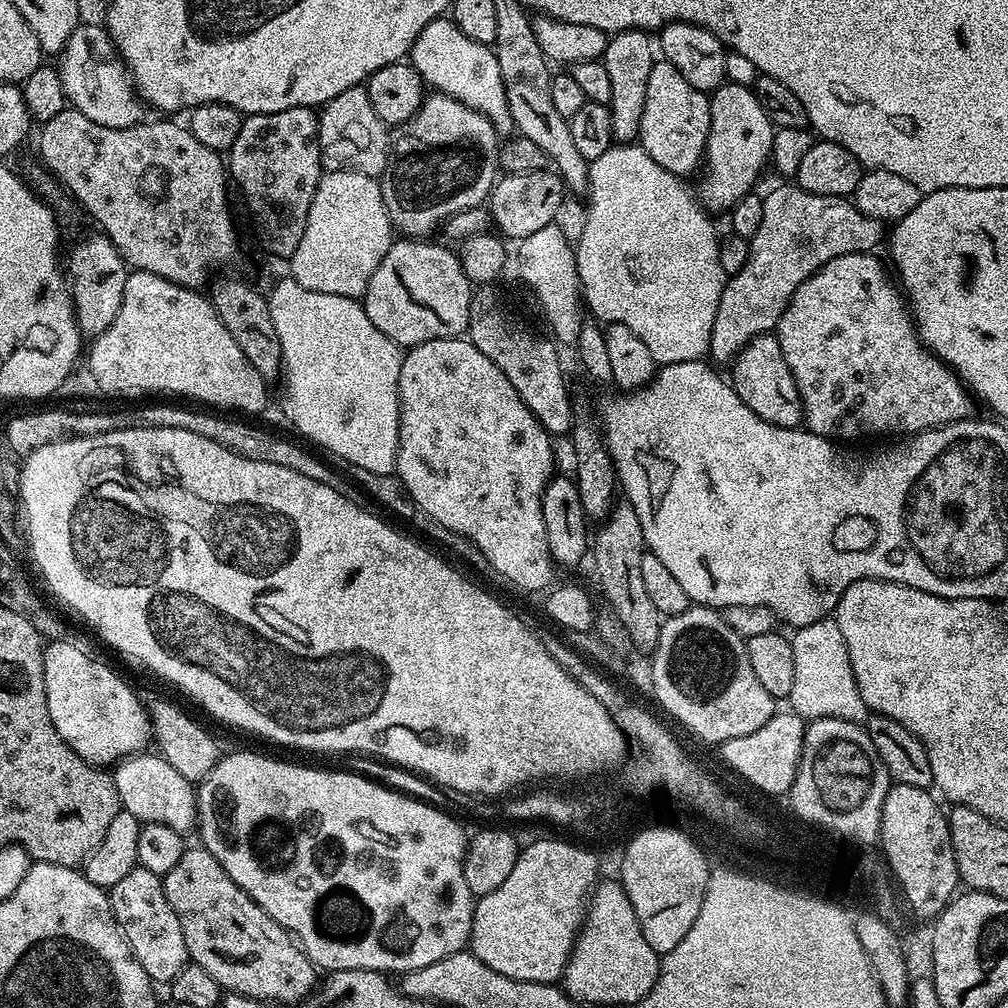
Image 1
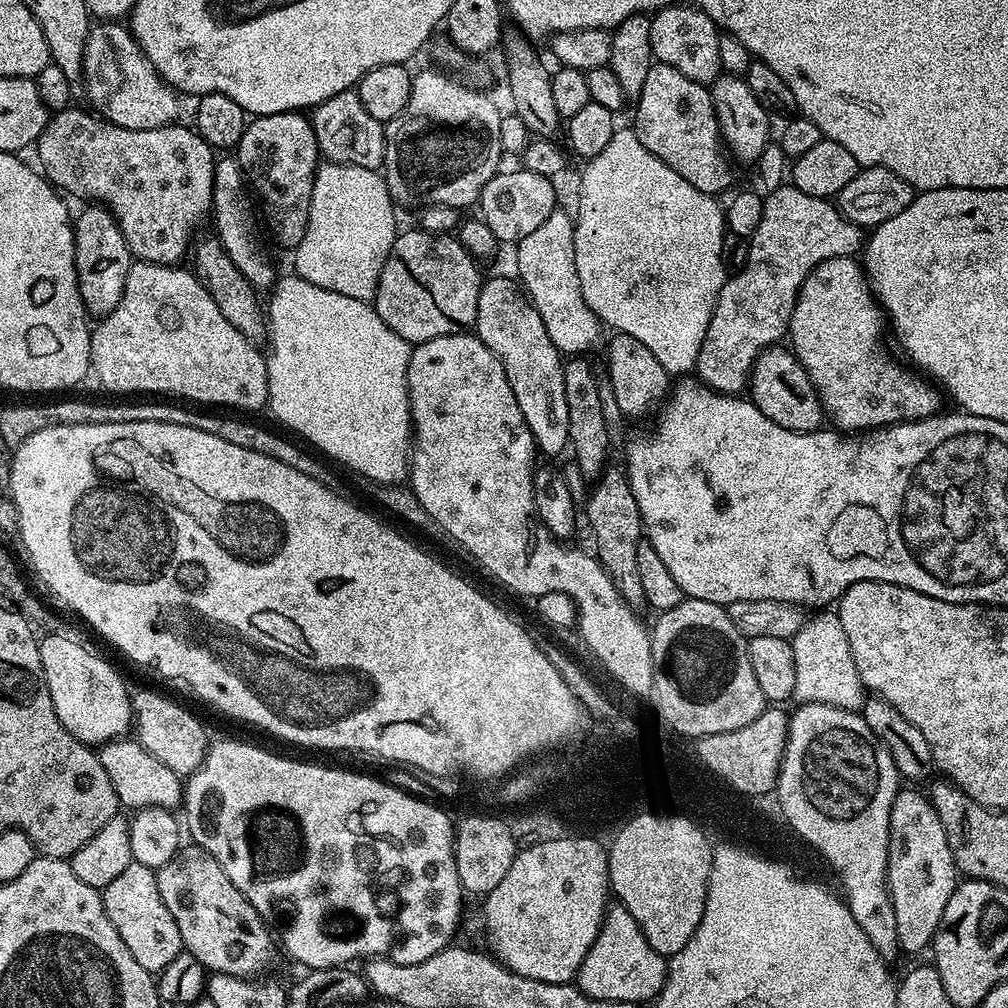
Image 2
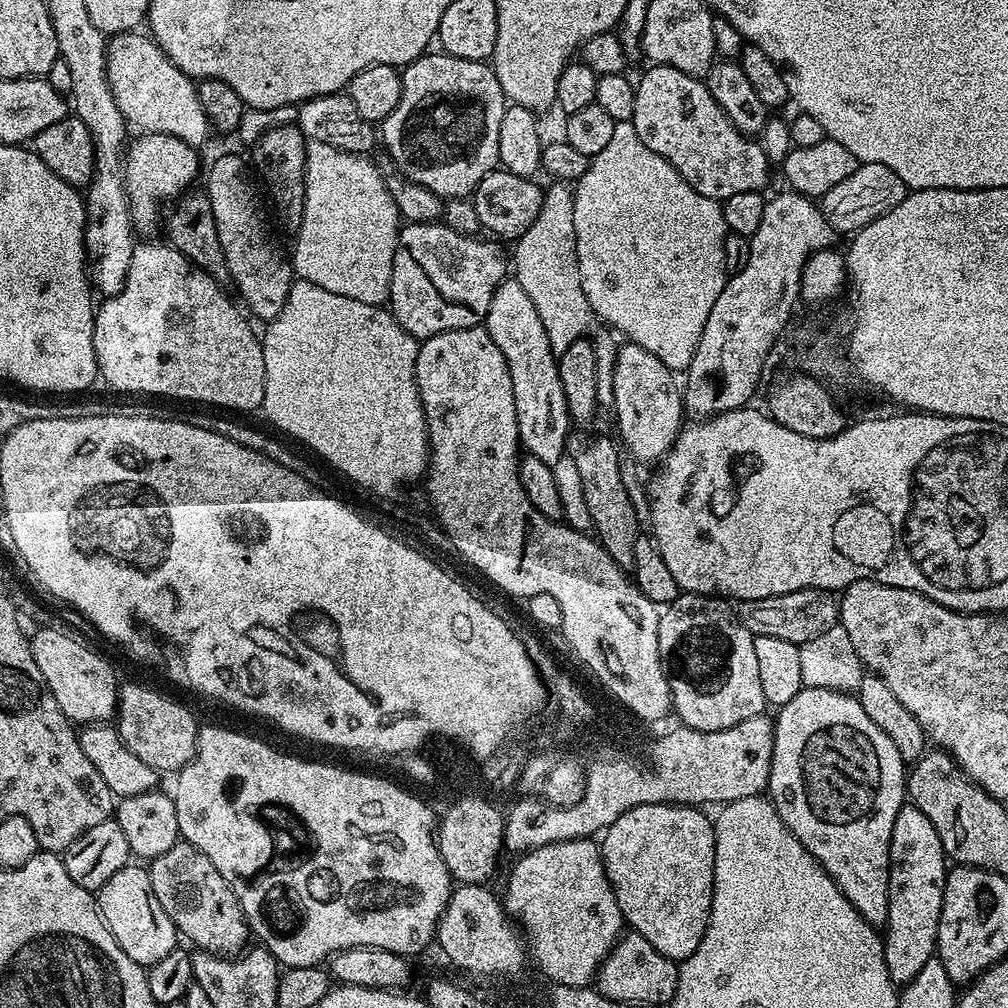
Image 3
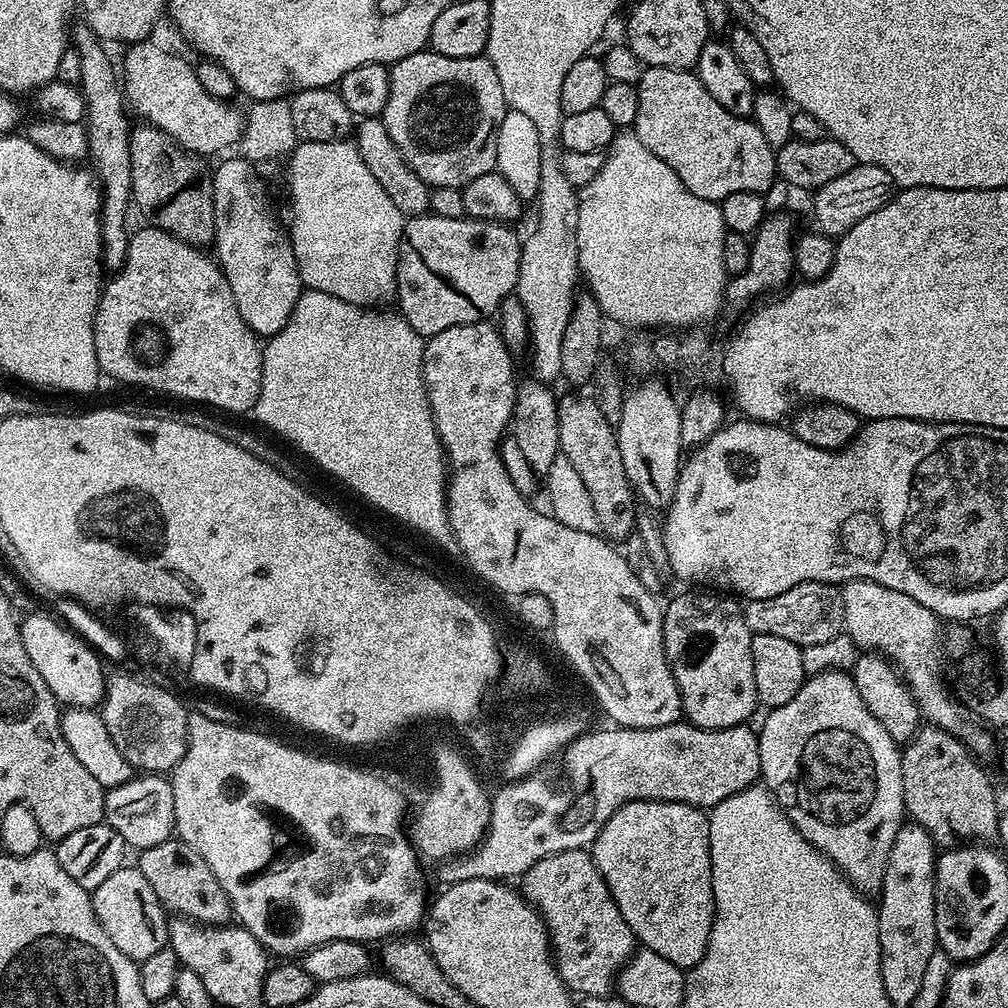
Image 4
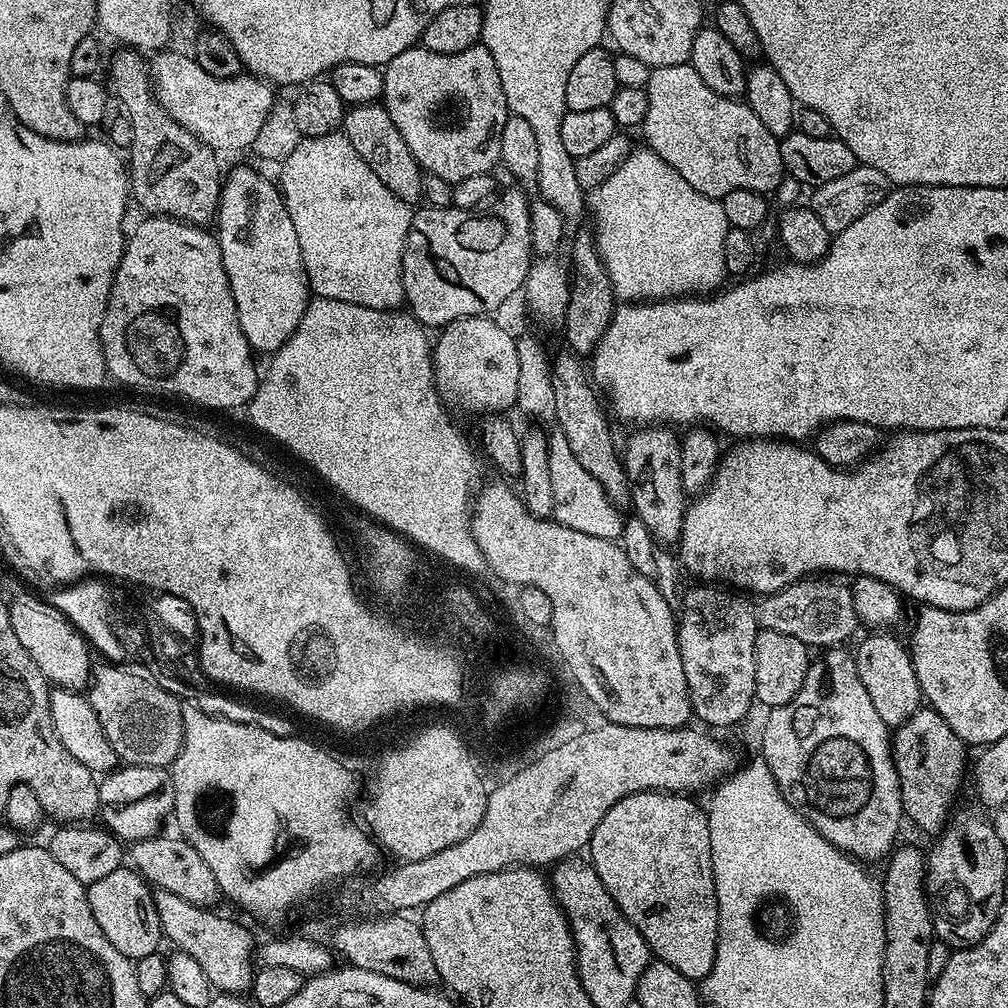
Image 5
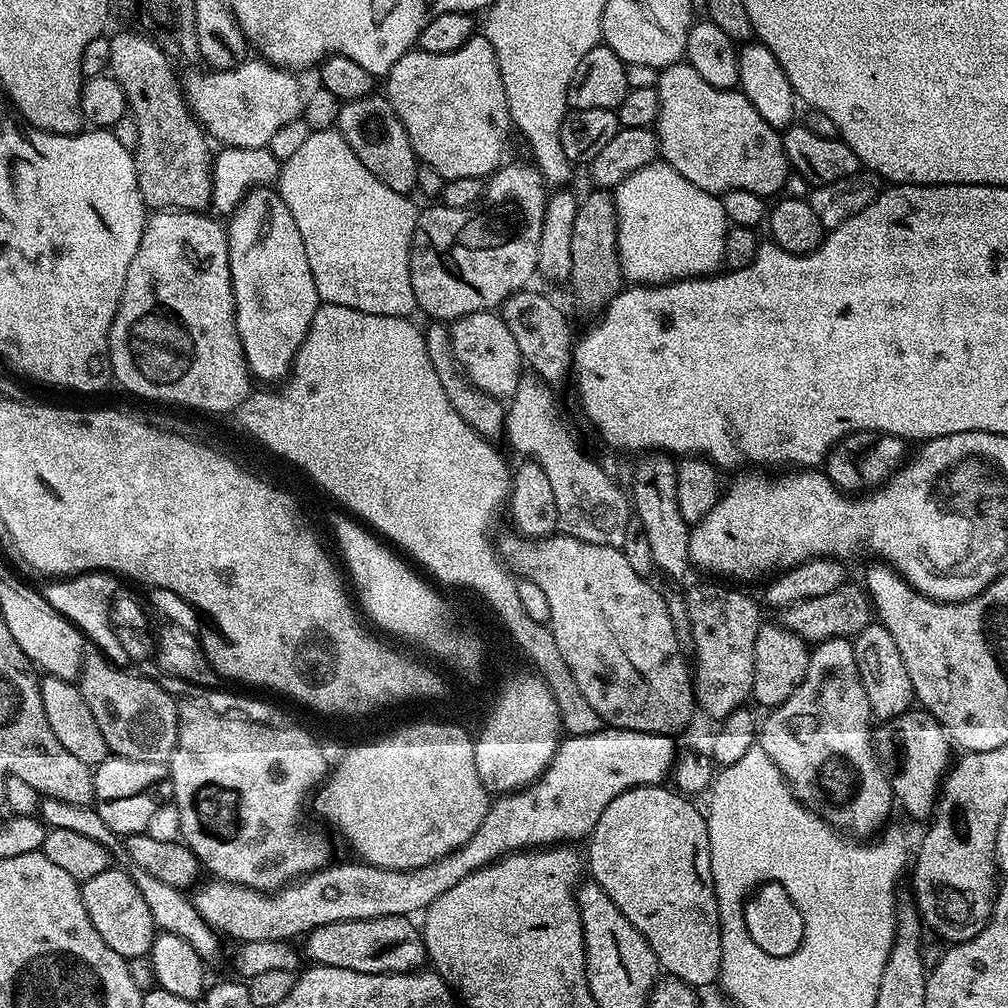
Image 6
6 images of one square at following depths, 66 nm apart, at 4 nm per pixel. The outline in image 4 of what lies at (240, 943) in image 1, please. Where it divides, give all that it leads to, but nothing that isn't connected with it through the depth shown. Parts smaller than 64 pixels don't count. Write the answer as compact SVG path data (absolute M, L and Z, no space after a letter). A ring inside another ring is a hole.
M179 838L162 842L158 846L150 846L139 853L138 867L141 874L150 882L154 894L158 894L160 903L169 913L184 916L188 920L197 920L199 924L215 924L224 926L233 919L232 904L228 896L218 886L218 878L214 878L214 870L202 862L202 854L194 850Z

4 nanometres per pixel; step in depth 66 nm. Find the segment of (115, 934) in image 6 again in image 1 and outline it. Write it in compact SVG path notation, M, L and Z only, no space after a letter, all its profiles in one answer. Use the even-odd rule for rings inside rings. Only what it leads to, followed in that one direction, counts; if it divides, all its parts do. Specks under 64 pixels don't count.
M139 866L132 868L122 882L118 882L110 890L112 902L112 913L118 922L120 929L124 931L126 942L134 954L134 958L146 970L146 974L157 985L167 985L170 981L183 970L185 964L189 963L188 951L186 950L186 938L182 938L182 926L178 926L178 914L166 902L166 890L164 881L158 874Z

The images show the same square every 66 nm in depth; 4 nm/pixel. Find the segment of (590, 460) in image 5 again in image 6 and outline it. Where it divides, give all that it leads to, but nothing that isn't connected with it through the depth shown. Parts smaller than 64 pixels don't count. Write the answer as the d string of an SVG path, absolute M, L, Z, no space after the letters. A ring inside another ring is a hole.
M521 290L508 297L502 305L502 315L506 326L510 326L510 334L514 334L514 342L518 342L520 359L528 364L539 379L549 386L569 383L572 370L572 350L574 335L564 312L548 296L540 292Z

